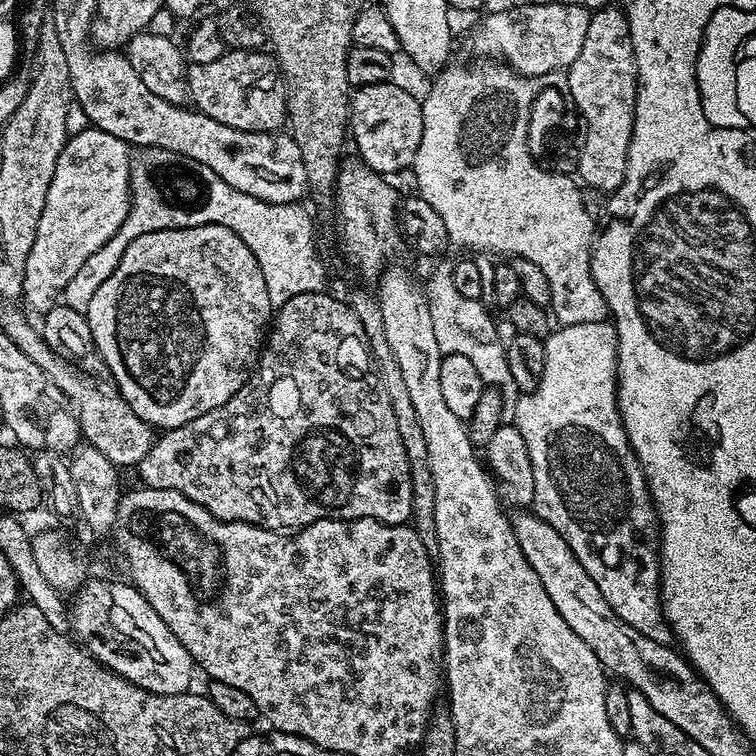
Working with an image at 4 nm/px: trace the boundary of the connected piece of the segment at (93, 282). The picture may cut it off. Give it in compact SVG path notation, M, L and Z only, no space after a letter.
M140 148L137 153L132 156L132 211L130 215L126 218L126 222L122 222L122 226L116 231L114 238L110 238L110 242L106 242L98 251L90 254L90 258L86 258L86 263L79 268L78 274L74 274L74 278L70 278L64 291L62 302L79 312L87 313L90 298L94 298L98 286L102 286L102 282L106 282L106 278L110 278L110 274L114 274L118 262L122 262L122 254L126 250L126 246L130 246L130 242L134 242L134 238L148 232L148 220L140 212L140 207L148 204L148 168L152 168L152 164L156 164L159 168L168 164L170 152L165 148Z

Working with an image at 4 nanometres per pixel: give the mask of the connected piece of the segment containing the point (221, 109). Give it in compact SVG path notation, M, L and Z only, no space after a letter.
M228 50L214 62L189 63L186 79L195 111L222 122L222 126L234 126L234 130L243 132L275 132L285 127L286 85L275 59L267 51Z

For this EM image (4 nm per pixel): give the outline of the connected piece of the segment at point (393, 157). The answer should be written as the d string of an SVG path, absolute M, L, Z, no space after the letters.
M396 82L375 84L365 88L355 89L350 100L350 136L356 139L356 148L360 151L359 159L370 170L381 174L400 172L412 168L412 160L416 157L418 146L422 142L422 104L415 100L404 88L399 88Z

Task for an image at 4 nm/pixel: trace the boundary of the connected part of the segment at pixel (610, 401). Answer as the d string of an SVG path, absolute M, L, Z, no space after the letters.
M599 320L598 322L578 322L577 324L565 324L549 331L544 340L544 369L540 375L540 381L535 388L525 391L519 397L516 404L515 425L522 434L522 442L526 442L526 450L532 467L532 481L534 482L534 498L530 508L538 518L542 518L547 524L552 524L554 530L562 534L562 538L570 546L570 550L582 562L586 574L598 582L598 590L602 590L602 598L610 602L610 610L618 614L630 626L634 626L642 634L653 638L663 637L666 632L662 623L660 610L660 598L658 595L658 581L660 569L658 567L658 528L654 523L654 505L648 495L644 472L640 463L636 461L628 447L628 435L624 432L624 426L620 422L620 410L616 406L616 330L611 323Z

